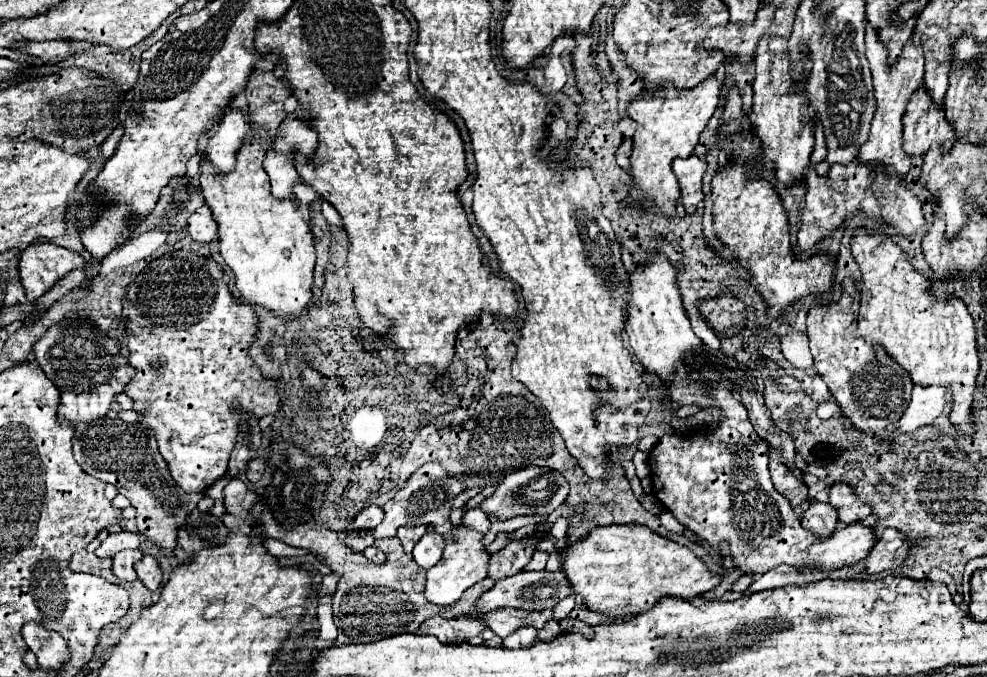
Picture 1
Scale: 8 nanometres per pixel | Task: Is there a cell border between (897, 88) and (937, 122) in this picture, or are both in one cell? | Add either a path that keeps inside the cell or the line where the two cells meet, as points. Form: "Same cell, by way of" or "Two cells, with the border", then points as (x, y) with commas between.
Two cells, with the border (911, 157), (903, 147), (903, 117), (908, 100), (923, 85)

